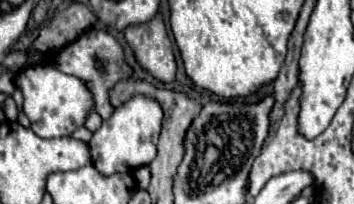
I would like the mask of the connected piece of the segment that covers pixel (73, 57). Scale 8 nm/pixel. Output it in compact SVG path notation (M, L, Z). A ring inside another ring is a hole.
M90 29L86 31L84 35L80 35L74 43L70 43L68 47L60 49L56 55L54 55L54 67L58 67L60 71L68 73L68 75L74 75L78 77L80 81L84 81L92 93L92 101L94 101L94 111L100 113L102 119L108 119L108 113L114 111L114 107L108 103L108 89L120 81L120 79L126 79L132 75L130 67L124 63L124 55L122 55L122 47L118 45L118 41L108 35L106 31L96 31L96 29ZM100 55L100 59L104 59L104 65L106 65L106 73L100 75L96 71L96 63L94 63L94 57Z

